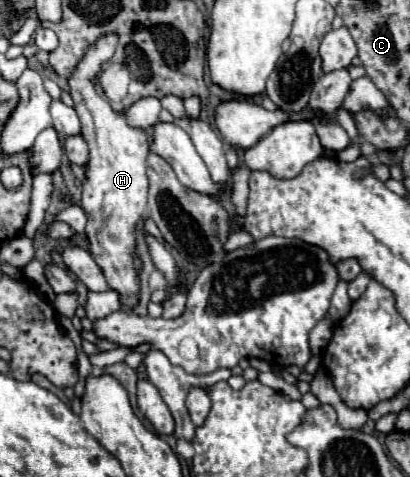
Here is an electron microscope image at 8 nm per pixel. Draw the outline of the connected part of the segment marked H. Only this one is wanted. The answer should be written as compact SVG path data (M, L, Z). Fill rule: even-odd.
M107 34L97 44L93 44L83 60L79 62L75 74L69 78L71 98L75 100L75 112L81 120L83 138L89 144L91 160L87 170L87 180L83 182L83 198L81 208L87 212L87 228L85 234L91 244L91 254L99 268L103 270L109 286L121 294L121 302L125 308L133 308L139 296L139 260L133 258L135 248L135 226L145 216L147 208L147 134L127 126L125 116L113 112L109 102L97 94L93 86L93 78L99 74L105 60L111 60L115 54L117 36Z

